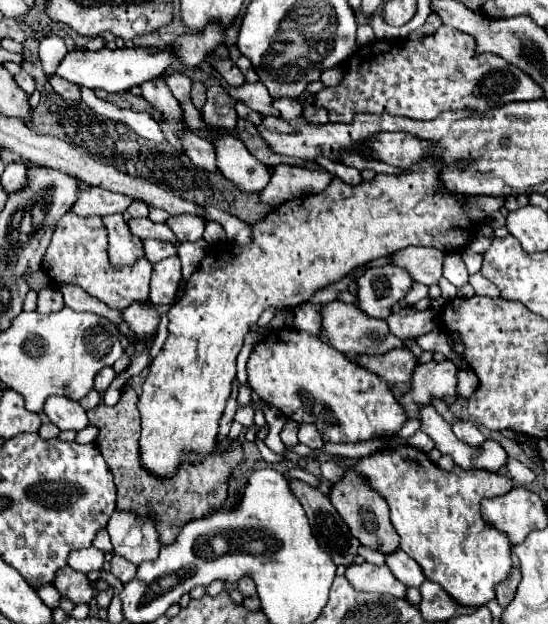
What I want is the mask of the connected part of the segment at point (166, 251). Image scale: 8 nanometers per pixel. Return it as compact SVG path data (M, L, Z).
M143 239L143 249L151 263L157 263L169 255L177 255L177 247L169 247L169 243L161 243L159 239Z

